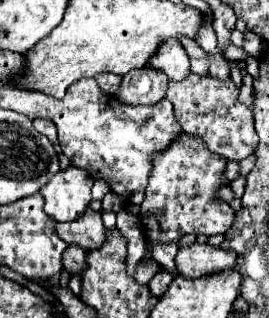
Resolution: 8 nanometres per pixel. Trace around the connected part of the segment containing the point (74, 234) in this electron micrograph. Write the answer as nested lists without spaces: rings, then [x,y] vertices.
[[[87,211],[83,219],[77,219],[75,223],[57,223],[57,235],[67,245],[79,245],[85,251],[93,251],[105,245],[107,241],[107,229],[101,221],[101,213]]]

